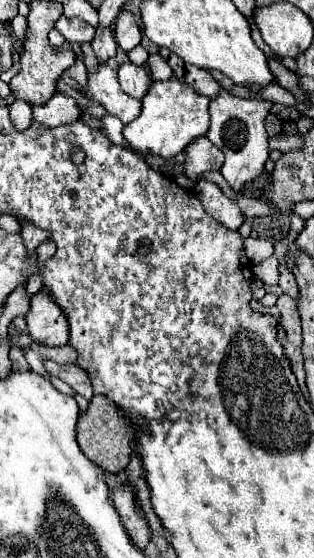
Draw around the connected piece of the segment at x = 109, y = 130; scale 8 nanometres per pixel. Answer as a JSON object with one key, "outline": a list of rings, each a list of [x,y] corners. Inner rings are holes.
{"outline":[[[104,114],[102,118],[102,132],[106,134],[106,138],[112,142],[112,144],[116,144],[116,146],[120,146],[120,148],[126,148],[126,150],[132,150],[130,146],[128,146],[128,142],[124,140],[124,136],[122,136],[122,128],[124,128],[124,124],[116,118],[116,116],[112,116],[112,114]]]}

